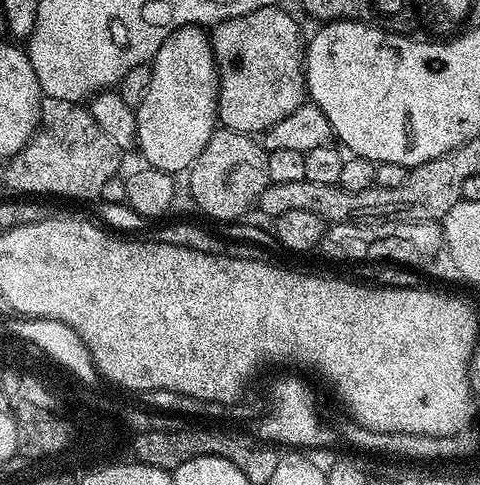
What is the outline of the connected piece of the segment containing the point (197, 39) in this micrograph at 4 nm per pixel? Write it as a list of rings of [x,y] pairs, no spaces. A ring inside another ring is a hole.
[[[184,25],[176,29],[167,39],[163,39],[163,47],[154,55],[151,62],[151,87],[147,87],[147,95],[143,103],[135,111],[137,114],[137,144],[145,156],[144,164],[151,169],[161,169],[174,175],[184,174],[192,166],[193,160],[207,147],[207,139],[211,139],[213,130],[218,128],[217,119],[217,65],[213,61],[211,37],[200,25]]]

